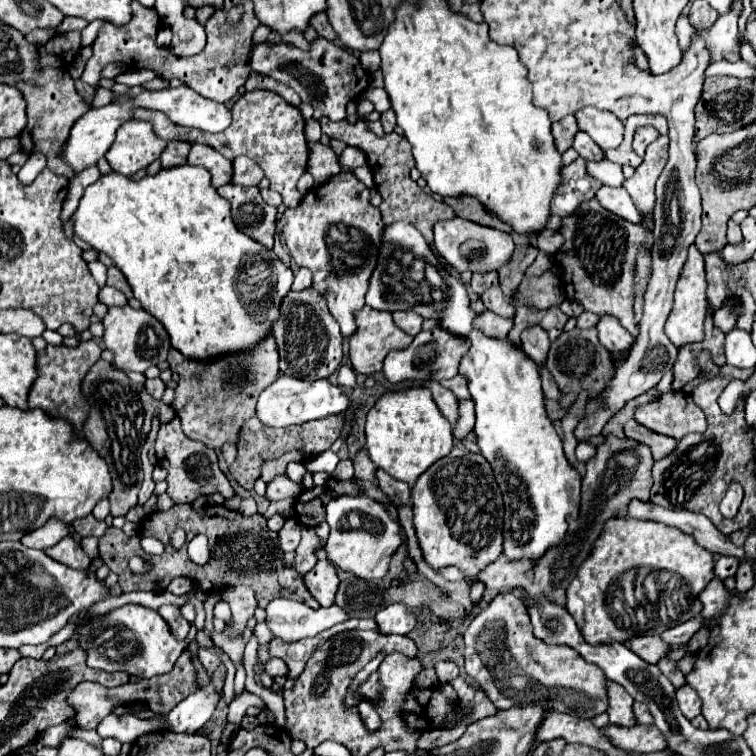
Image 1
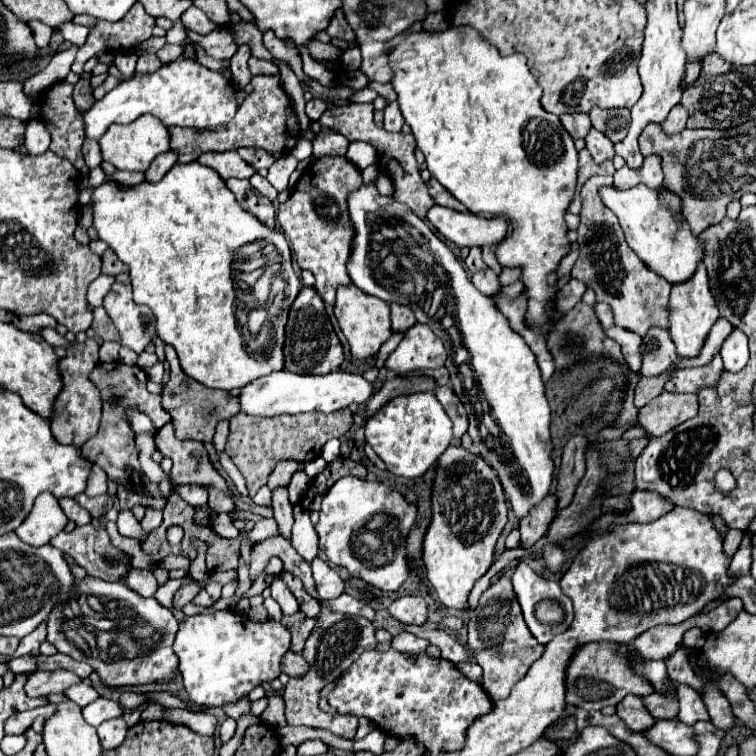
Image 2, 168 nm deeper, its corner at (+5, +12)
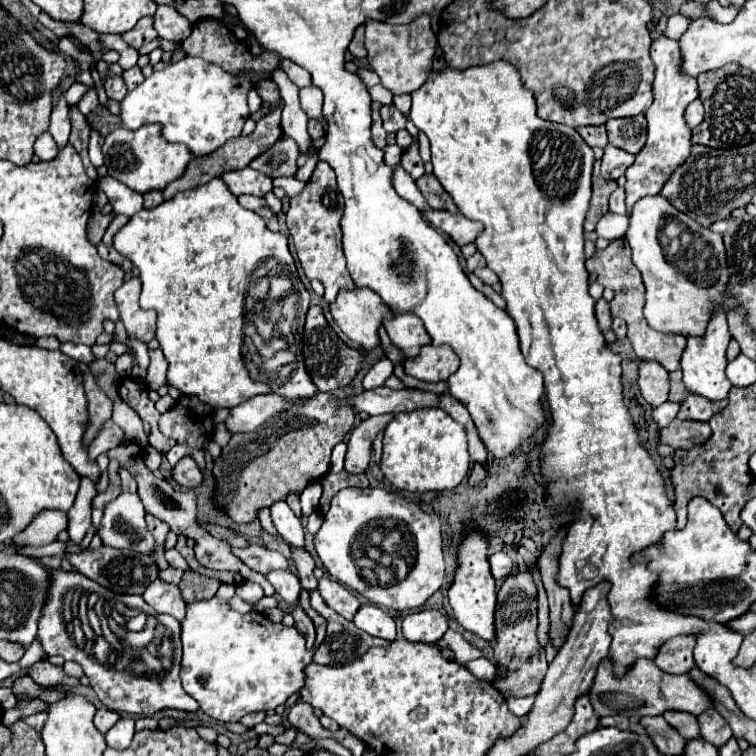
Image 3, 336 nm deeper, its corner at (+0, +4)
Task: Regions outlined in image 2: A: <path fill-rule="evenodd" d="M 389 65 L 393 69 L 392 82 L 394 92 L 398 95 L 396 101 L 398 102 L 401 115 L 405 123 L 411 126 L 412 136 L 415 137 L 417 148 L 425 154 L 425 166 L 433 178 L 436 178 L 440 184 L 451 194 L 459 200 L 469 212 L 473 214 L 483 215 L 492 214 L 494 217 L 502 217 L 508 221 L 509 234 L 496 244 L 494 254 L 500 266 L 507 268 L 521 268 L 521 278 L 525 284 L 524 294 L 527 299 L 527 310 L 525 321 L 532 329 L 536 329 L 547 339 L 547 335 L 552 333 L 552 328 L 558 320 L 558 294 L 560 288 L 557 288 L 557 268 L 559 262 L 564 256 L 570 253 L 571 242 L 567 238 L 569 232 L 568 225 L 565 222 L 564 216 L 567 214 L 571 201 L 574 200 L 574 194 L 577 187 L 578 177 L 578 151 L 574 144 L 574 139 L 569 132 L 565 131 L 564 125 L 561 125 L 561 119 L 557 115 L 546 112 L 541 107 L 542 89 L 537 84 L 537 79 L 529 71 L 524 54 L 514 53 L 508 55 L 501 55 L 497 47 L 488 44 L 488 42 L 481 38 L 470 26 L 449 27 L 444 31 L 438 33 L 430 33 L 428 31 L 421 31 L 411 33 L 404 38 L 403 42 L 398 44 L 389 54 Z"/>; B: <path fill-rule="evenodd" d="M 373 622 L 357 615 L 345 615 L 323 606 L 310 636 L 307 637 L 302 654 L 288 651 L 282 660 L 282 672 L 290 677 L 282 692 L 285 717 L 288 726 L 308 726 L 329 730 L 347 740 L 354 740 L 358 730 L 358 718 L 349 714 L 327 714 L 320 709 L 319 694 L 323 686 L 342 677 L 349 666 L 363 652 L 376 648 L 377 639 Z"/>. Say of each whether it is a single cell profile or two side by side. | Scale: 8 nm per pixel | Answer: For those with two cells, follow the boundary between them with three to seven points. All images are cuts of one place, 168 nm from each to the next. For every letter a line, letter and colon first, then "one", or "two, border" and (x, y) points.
A: one
B: two, border (302, 654), (309, 668), (303, 676), (290, 678)

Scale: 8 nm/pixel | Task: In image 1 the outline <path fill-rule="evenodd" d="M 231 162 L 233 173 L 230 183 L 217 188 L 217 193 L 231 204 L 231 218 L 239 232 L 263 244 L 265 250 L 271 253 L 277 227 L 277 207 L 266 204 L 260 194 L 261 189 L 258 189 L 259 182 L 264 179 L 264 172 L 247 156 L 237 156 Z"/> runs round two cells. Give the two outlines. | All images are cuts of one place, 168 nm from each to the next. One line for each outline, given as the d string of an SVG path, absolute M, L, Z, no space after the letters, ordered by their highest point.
M237 156L232 162L233 173L230 183L245 187L257 186L264 179L261 167L247 156Z
M232 183L217 188L218 195L231 204L231 218L239 232L263 244L271 253L277 227L277 207L266 204L260 191L257 186Z

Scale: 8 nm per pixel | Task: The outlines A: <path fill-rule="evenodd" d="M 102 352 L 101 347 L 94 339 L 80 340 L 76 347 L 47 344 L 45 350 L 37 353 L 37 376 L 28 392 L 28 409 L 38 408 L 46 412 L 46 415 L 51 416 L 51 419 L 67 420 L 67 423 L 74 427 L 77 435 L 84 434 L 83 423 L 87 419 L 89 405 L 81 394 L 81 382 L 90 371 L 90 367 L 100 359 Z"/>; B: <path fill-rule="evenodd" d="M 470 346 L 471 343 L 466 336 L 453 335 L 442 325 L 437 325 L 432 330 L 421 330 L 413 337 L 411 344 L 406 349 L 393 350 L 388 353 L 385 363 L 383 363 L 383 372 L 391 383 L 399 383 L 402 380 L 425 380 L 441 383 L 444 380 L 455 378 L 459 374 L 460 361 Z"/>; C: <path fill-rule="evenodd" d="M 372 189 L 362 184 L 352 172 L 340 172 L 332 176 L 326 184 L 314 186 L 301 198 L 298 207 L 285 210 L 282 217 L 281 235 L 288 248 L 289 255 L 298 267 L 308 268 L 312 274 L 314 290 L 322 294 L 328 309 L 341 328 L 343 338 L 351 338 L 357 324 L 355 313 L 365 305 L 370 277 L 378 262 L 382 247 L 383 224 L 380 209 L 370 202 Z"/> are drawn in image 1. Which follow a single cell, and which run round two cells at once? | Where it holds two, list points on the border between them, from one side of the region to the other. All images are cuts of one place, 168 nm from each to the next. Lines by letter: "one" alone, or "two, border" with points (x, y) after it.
A: one
B: one
C: one

